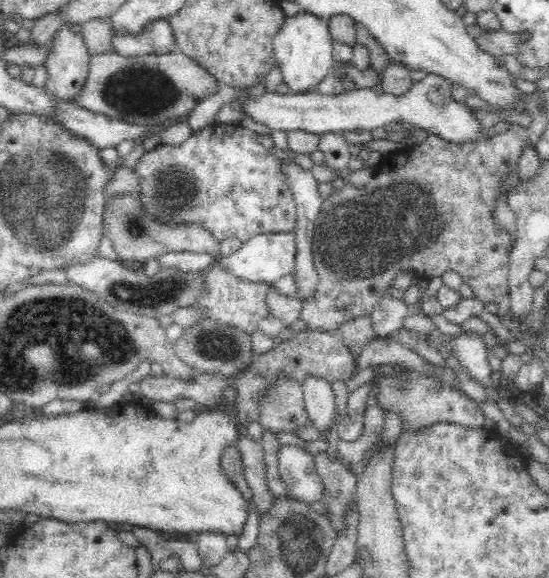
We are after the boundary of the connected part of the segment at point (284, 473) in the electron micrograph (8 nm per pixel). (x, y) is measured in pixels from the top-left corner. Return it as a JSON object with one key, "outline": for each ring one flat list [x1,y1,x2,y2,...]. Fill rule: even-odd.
{"outline":[[279,444,277,462,278,473,283,479,283,482,288,486,288,496,291,499,302,500,306,503,321,500,323,485,321,485,319,475,316,473,316,464,313,455,299,446]]}

